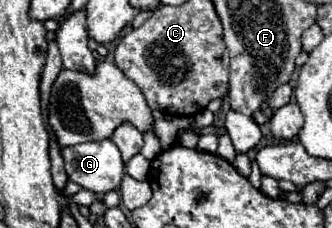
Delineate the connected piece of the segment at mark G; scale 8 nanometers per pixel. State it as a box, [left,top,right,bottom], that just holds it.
[61,139,125,195]

